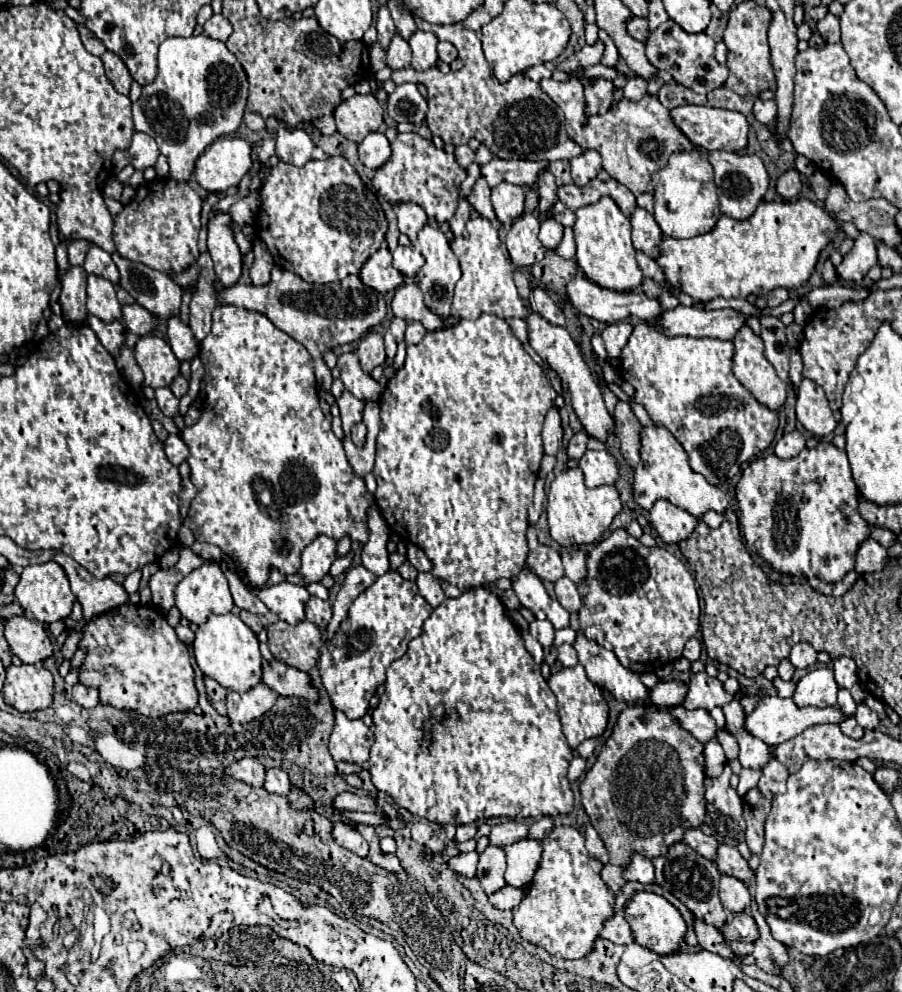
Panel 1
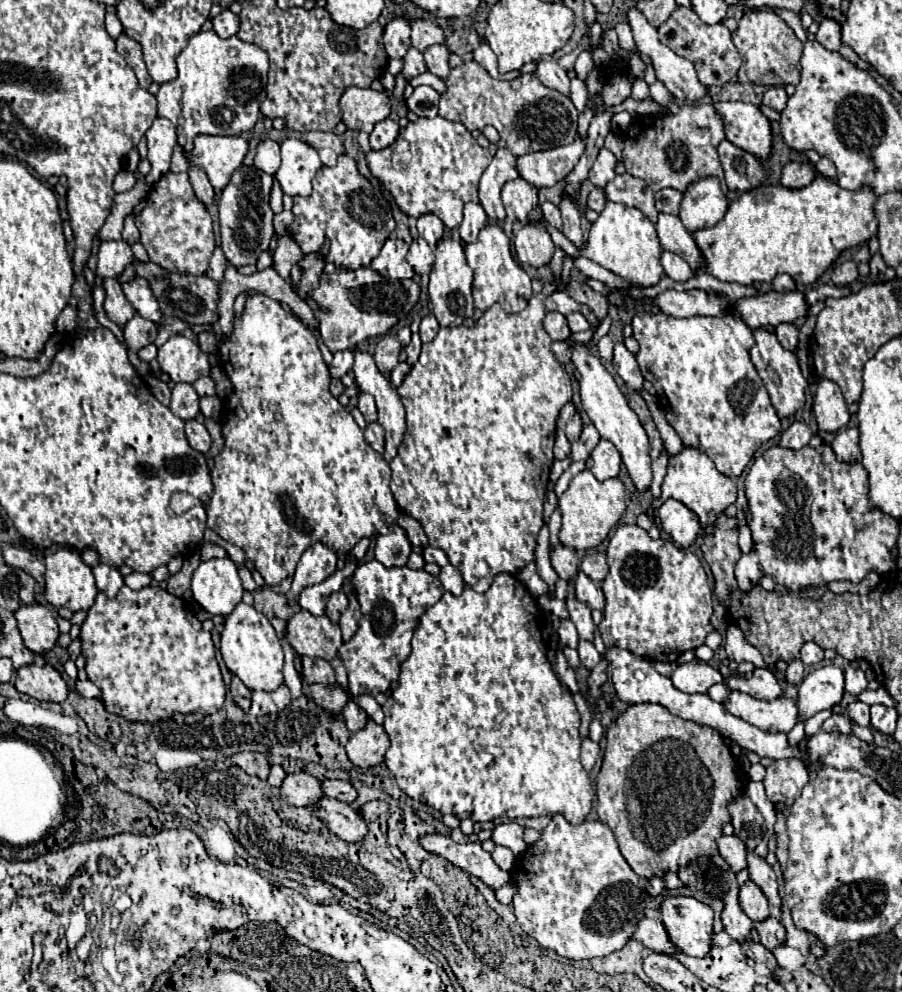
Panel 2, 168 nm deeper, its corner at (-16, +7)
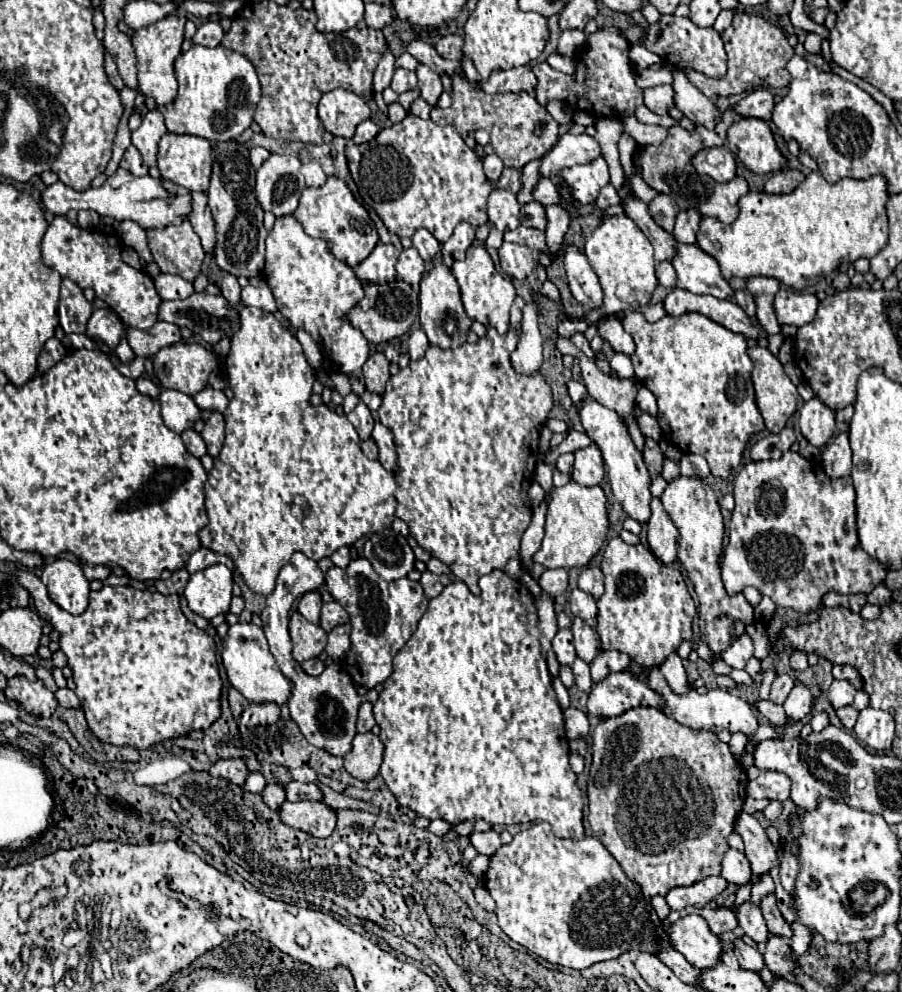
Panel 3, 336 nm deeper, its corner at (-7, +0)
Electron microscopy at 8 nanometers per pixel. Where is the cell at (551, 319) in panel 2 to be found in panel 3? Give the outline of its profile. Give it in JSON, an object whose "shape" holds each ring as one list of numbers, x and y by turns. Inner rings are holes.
{"shape":[[559,337,555,341,557,349,563,353,563,355,573,355,579,359,579,365,581,365,581,377,585,381,585,387,589,391,589,395,599,401,601,405,617,411,627,429,629,429,629,435,635,443,635,447,641,451,643,449,643,433,639,431,639,425,633,417,633,405,635,405,635,395,637,395,637,389,639,389,639,383,635,379,613,379,609,375,605,375,597,365,595,361,591,361,581,349,577,349,569,339,565,337]]}

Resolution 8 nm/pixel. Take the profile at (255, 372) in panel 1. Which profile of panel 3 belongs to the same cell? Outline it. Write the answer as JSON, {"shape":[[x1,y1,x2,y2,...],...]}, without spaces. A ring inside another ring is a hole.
{"shape":[[243,307,239,311,239,317,241,317,241,327,233,335,231,351,229,351,229,355,225,357,225,363,223,363,225,373,227,373,227,381,229,381,229,389,233,391,233,399,229,401,229,407,223,411,223,417,225,417,225,441,223,441,221,453,215,457,215,465,207,473,205,507,207,507,209,523,199,531,199,541,201,541,203,547,207,547,207,549,211,549,211,551,215,551,219,555,229,557,235,563,237,571,241,573,241,577,245,579,245,583,249,585,251,591,261,593,261,595,269,595,275,589,275,581,277,581,277,575,279,575,281,567,289,563,289,559,291,559,291,555,295,551,305,553,313,561,319,561,323,557,331,557,339,547,353,545,357,539,365,537,367,533,377,533,377,531,389,529,393,519,395,519,395,507,397,507,395,497,393,497,395,481,393,481,393,475,389,471,385,471,379,461,369,461,363,455,363,451,359,449,359,443,361,443,359,435,353,429,353,425,347,421,347,417,339,417,337,413,331,413,327,409,327,405,317,405,315,407,315,405,309,403,309,397,313,393,313,383,315,383,315,371,307,363,297,337,281,321,277,321,273,317,273,313,267,313,263,309],[297,497,305,499,305,503,309,505,309,513,305,513,303,517,297,517,297,515,291,513,293,503,295,503]]}

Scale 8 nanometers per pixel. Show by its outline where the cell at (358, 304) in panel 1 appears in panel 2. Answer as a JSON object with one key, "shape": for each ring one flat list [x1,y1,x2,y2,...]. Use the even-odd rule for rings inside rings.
{"shape":[[358,268,342,274,324,274,312,298,320,306,316,310,320,336,330,352,338,352,358,346,370,336,382,336,398,320,406,318,420,298,420,286,414,280,388,280,370,268]]}

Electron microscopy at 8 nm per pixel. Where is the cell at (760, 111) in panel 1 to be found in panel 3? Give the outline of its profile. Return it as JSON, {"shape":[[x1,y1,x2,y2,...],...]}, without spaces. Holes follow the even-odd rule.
{"shape":[[765,89,751,91,747,97,743,97,735,105,735,109,741,115,745,115,745,117,757,117,757,119,763,119,763,121,771,121,773,107,775,107,773,95,769,91,765,91]]}

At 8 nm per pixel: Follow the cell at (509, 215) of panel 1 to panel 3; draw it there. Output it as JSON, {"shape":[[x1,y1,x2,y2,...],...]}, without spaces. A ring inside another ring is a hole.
{"shape":[[495,187,489,195,487,201,487,213,489,213,489,221,499,229,499,231,507,231,507,229,515,229,519,227,521,219,521,203,517,201,517,197,507,191,507,189,499,189]]}

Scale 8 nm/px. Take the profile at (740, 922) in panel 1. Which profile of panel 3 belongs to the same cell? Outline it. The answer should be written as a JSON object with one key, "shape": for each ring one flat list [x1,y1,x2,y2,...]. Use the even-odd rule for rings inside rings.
{"shape":[[769,935,763,949,763,957,765,957,765,965,773,975,785,975,795,969,789,939,783,939,779,935]]}

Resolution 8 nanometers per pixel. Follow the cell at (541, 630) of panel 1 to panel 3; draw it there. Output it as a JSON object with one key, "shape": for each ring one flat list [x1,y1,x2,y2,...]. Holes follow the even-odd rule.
{"shape":[[559,629,557,635,553,637,553,651,559,659,561,665,571,665,577,657,575,647,573,647,573,635,571,629]]}

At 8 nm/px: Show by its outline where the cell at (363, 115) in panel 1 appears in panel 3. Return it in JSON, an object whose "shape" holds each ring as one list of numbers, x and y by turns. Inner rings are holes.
{"shape":[[335,89,321,97,319,119,325,129,335,137,351,139,357,125,371,119,369,105,351,91]]}

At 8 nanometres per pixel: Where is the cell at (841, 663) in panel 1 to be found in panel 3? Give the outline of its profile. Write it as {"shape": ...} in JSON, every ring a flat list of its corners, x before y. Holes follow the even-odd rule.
{"shape":[[833,681,831,689,829,689,829,701,835,709,839,709,845,705,851,705,855,693,857,693,857,689,849,681]]}

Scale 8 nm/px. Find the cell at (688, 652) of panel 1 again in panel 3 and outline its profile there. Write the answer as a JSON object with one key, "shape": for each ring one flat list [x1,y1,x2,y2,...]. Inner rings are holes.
{"shape":[[683,477,669,481,661,503,673,523,677,525,681,533,681,545,677,559,687,569,689,579,695,585,695,593,699,597,699,627,701,627,701,641,705,641,715,653,723,653,735,639,729,635,733,621,751,623,755,619,753,607,745,601,745,597,739,593,735,597,729,597,725,593,723,581,721,581,721,569,719,569,719,555,721,555,721,541,723,541,723,517,717,503,717,497,713,489,703,483,699,477],[725,613,725,619,719,619,719,615]]}

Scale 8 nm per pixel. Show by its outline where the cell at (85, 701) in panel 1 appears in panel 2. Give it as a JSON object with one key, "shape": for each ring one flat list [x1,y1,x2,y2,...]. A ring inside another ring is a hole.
{"shape":[[76,680,76,692,84,698,98,698,100,696,100,688,96,684,92,684,90,680]]}

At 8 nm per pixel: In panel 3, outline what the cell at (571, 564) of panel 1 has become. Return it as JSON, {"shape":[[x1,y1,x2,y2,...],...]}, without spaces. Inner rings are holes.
{"shape":[[585,567,579,575,579,589,587,591,595,599,603,595,603,573,599,567]]}

